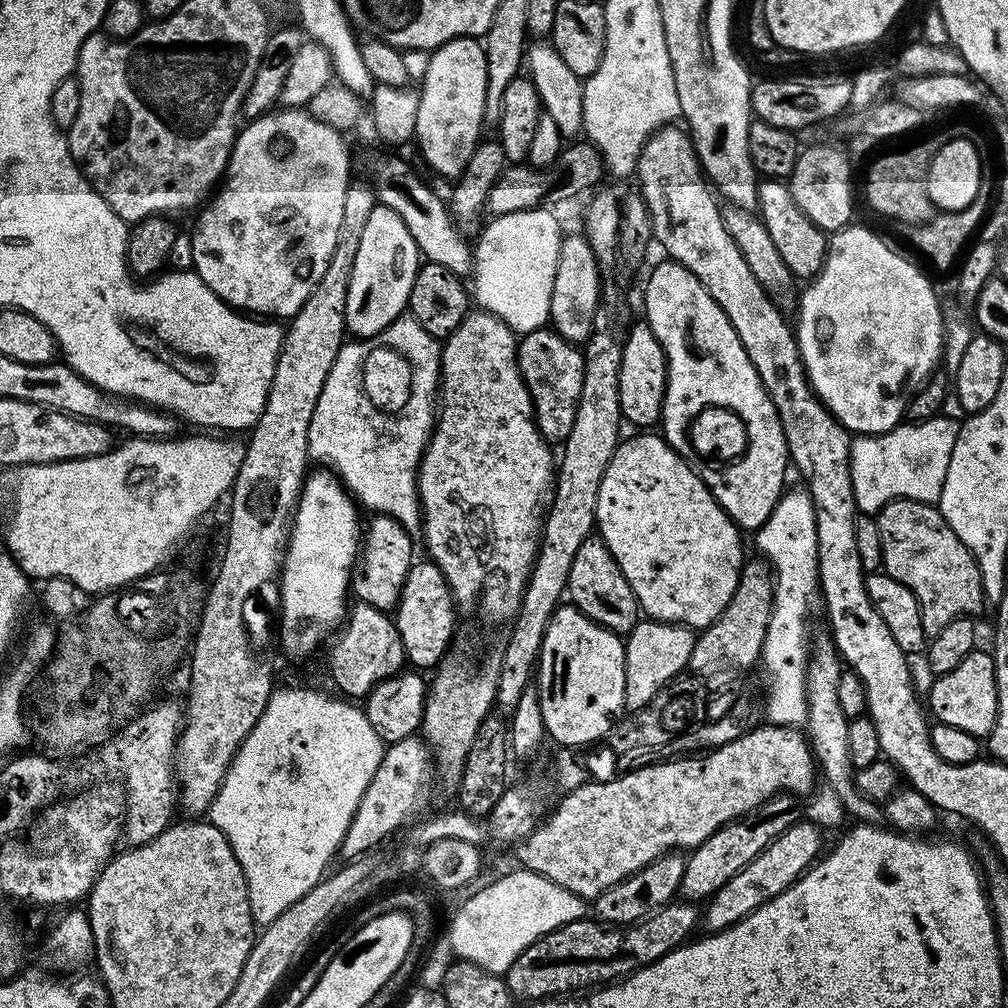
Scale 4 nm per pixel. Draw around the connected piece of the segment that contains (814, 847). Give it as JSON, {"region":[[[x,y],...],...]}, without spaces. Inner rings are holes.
{"region":[[[797,822],[793,828],[787,828],[782,835],[774,838],[750,866],[738,870],[722,890],[718,890],[710,897],[702,908],[702,924],[709,933],[722,932],[734,926],[740,920],[745,920],[754,910],[758,910],[766,902],[778,898],[791,884],[795,884],[814,861],[821,855],[820,852],[821,829],[809,822]]]}

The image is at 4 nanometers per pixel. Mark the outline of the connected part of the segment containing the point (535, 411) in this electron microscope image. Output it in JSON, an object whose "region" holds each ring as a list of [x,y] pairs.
{"region":[[[551,327],[523,333],[516,345],[516,365],[532,399],[532,415],[549,445],[559,445],[570,434],[582,398],[584,354],[577,345],[566,342]]]}

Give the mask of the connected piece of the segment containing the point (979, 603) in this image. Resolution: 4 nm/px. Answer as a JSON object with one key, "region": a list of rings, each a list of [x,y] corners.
{"region":[[[895,500],[878,513],[876,525],[882,534],[883,571],[890,578],[902,582],[902,586],[910,586],[910,590],[918,598],[925,637],[937,636],[942,630],[946,630],[946,626],[950,626],[950,622],[975,617],[975,612],[985,610],[984,587],[980,581],[978,562],[958,538],[958,534],[950,530],[939,507],[913,500]]]}

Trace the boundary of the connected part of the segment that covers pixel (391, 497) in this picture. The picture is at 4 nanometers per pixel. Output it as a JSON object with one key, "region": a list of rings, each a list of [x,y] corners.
{"region":[[[411,314],[399,316],[377,336],[345,342],[338,358],[334,358],[334,366],[330,366],[322,394],[318,394],[314,418],[310,418],[309,461],[317,460],[317,465],[335,470],[361,509],[369,508],[369,513],[394,518],[410,534],[419,533],[422,528],[416,473],[438,419],[440,349],[437,337],[426,334]]]}

